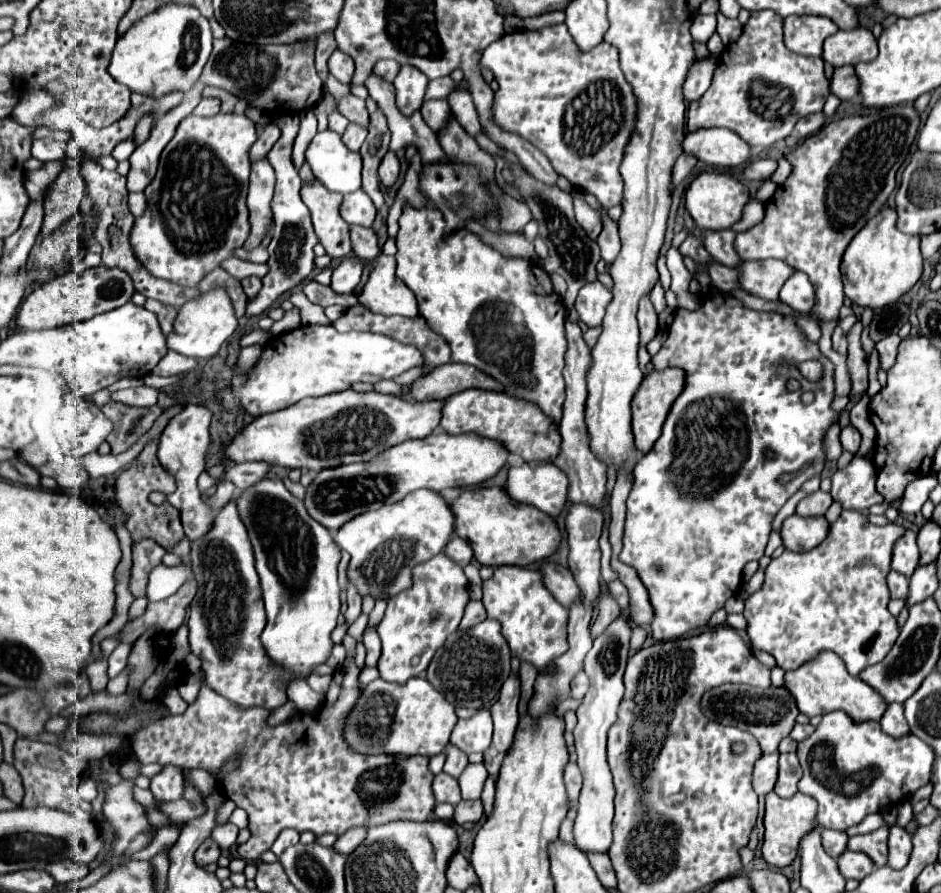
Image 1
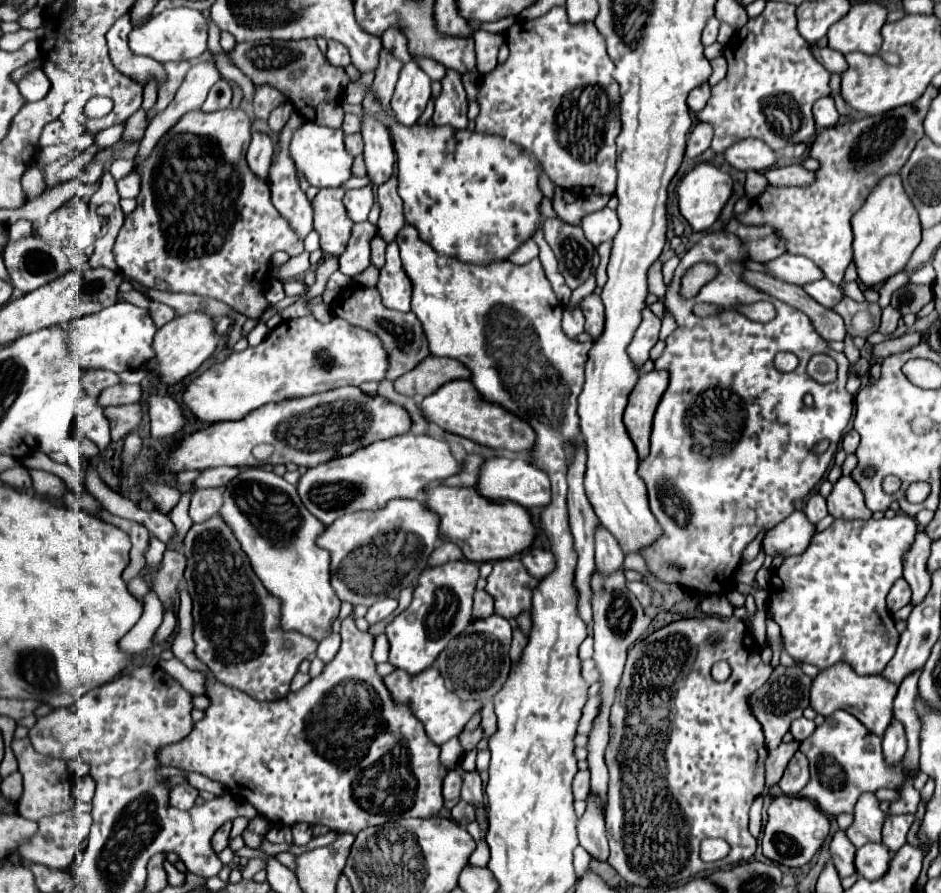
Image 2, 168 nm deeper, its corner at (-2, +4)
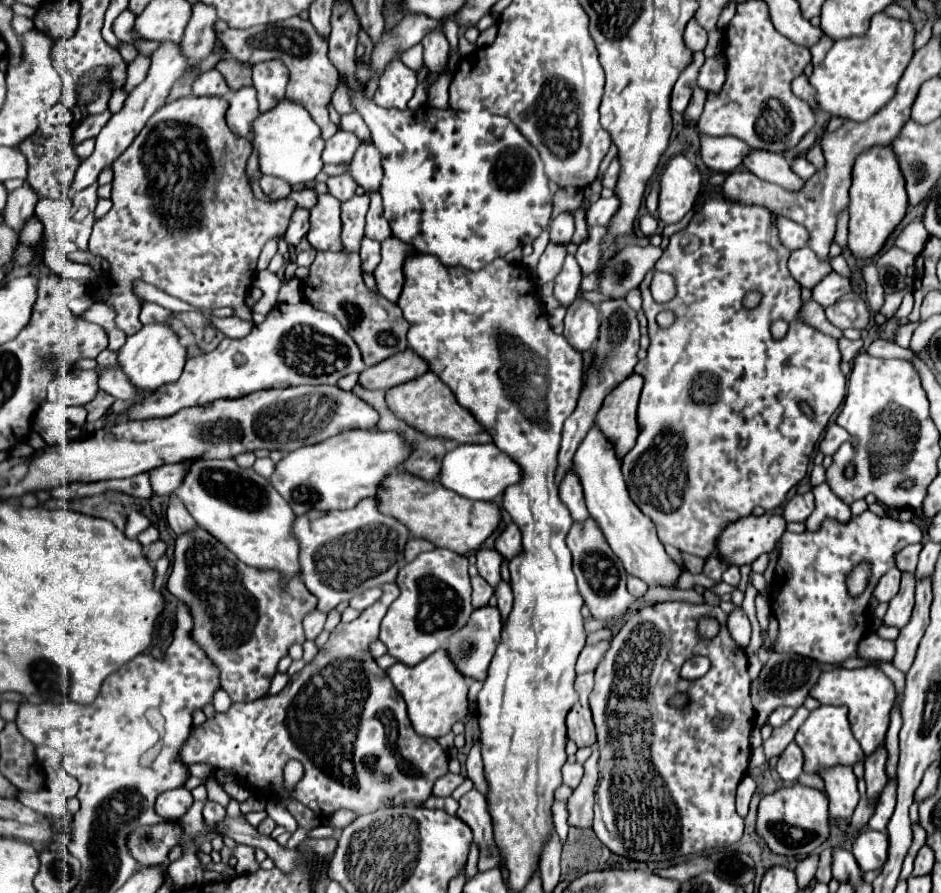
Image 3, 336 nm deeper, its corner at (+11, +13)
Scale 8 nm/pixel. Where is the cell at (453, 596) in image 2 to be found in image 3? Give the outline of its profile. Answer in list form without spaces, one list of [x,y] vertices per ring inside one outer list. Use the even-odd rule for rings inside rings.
[[[435,548],[431,552],[423,552],[413,562],[401,568],[395,580],[401,588],[401,594],[389,606],[381,622],[379,640],[387,646],[387,654],[407,666],[415,666],[431,656],[435,650],[445,646],[451,634],[467,626],[473,612],[467,566],[467,556]]]

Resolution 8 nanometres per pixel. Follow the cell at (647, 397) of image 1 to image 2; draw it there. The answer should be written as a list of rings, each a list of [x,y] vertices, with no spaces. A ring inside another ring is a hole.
[[[654,369],[650,373],[642,373],[634,391],[630,393],[628,407],[624,411],[624,425],[640,453],[640,459],[648,455],[654,411],[660,403],[660,397],[668,389],[668,381],[670,381],[668,371]]]

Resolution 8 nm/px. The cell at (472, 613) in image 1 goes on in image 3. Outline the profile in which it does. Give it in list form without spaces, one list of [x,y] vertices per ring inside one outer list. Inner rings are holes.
[[[481,576],[471,578],[471,584],[473,584],[473,606],[475,608],[487,606],[493,596],[493,588],[489,588],[489,584],[485,580],[481,580]]]

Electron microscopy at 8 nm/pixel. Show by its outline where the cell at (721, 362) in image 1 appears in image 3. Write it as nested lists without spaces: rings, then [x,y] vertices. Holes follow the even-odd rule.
[[[717,194],[717,196],[709,196],[703,202],[703,206],[695,212],[695,216],[687,228],[683,228],[681,232],[677,232],[669,238],[669,246],[663,250],[663,256],[657,260],[653,270],[647,272],[645,280],[639,286],[641,298],[643,298],[643,312],[649,320],[647,328],[649,328],[651,344],[647,348],[647,358],[635,366],[635,372],[639,376],[643,376],[643,390],[641,390],[639,412],[637,412],[639,438],[637,438],[635,448],[621,460],[621,470],[623,470],[623,478],[627,482],[627,490],[629,490],[631,500],[639,506],[639,510],[645,516],[649,516],[653,520],[659,540],[663,544],[671,544],[677,550],[683,550],[693,556],[707,558],[715,550],[717,536],[723,532],[723,528],[731,520],[737,520],[741,516],[749,516],[755,506],[761,506],[765,510],[773,510],[785,502],[787,492],[805,478],[815,444],[821,438],[821,432],[827,426],[829,418],[833,416],[833,412],[839,408],[839,404],[845,398],[845,376],[839,370],[839,364],[841,364],[841,352],[837,346],[839,340],[831,338],[827,334],[821,334],[819,330],[811,328],[809,324],[805,324],[801,320],[801,316],[799,316],[801,304],[803,304],[801,286],[793,280],[793,276],[787,270],[789,254],[791,254],[791,250],[785,248],[777,236],[777,220],[775,220],[773,212],[769,212],[767,208],[761,208],[761,206],[747,206],[741,202],[733,202],[733,200],[725,198],[723,194]],[[655,272],[667,272],[675,280],[675,298],[665,304],[657,304],[649,292],[649,284],[651,284],[651,278]],[[751,290],[757,290],[763,294],[763,300],[761,300],[759,308],[755,308],[755,310],[747,310],[741,304],[743,296]],[[661,310],[671,310],[675,314],[675,322],[669,328],[661,328],[655,320],[655,316]],[[773,320],[785,320],[789,324],[789,330],[781,340],[775,340],[771,336],[769,326]],[[799,402],[807,402],[811,406],[813,418],[809,418],[801,410]]]

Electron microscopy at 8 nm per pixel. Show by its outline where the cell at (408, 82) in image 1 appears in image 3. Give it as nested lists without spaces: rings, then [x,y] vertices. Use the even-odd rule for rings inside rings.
[[[393,60],[387,64],[383,76],[379,78],[379,86],[375,90],[373,100],[381,108],[405,110],[407,102],[413,98],[415,86],[417,86],[415,72],[407,68],[401,60]]]

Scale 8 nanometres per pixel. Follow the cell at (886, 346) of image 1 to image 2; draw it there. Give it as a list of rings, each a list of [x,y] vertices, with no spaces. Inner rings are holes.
[[[886,307],[882,311],[882,323],[880,323],[878,331],[882,335],[892,335],[896,331],[896,327],[898,327],[898,319],[900,319],[900,313],[896,309],[892,309],[892,307]]]

